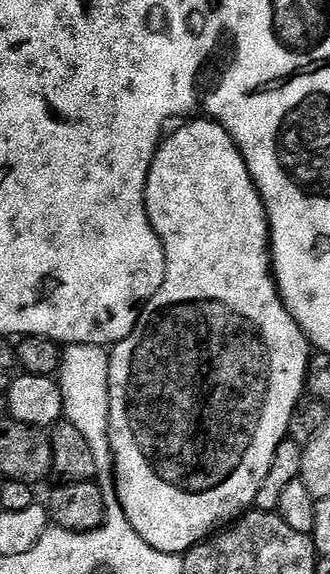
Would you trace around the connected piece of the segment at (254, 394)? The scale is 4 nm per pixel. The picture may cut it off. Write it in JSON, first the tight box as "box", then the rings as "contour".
{"box":[109,120,311,555],"contour":[[[204,120],[189,121],[186,125],[179,126],[157,147],[145,184],[145,210],[155,235],[159,235],[165,249],[163,287],[159,287],[159,291],[155,291],[153,298],[143,306],[131,335],[112,346],[109,353],[109,438],[113,448],[117,498],[131,527],[135,527],[135,531],[151,547],[159,552],[176,555],[188,553],[218,527],[228,526],[254,508],[259,487],[263,487],[263,479],[267,479],[267,471],[271,471],[271,459],[275,459],[279,443],[288,438],[293,412],[306,396],[305,376],[311,356],[308,339],[295,323],[295,319],[291,319],[287,307],[281,301],[281,294],[277,291],[269,247],[269,216],[265,214],[265,204],[261,201],[257,184],[253,182],[247,163],[229,132],[218,121]]]}

